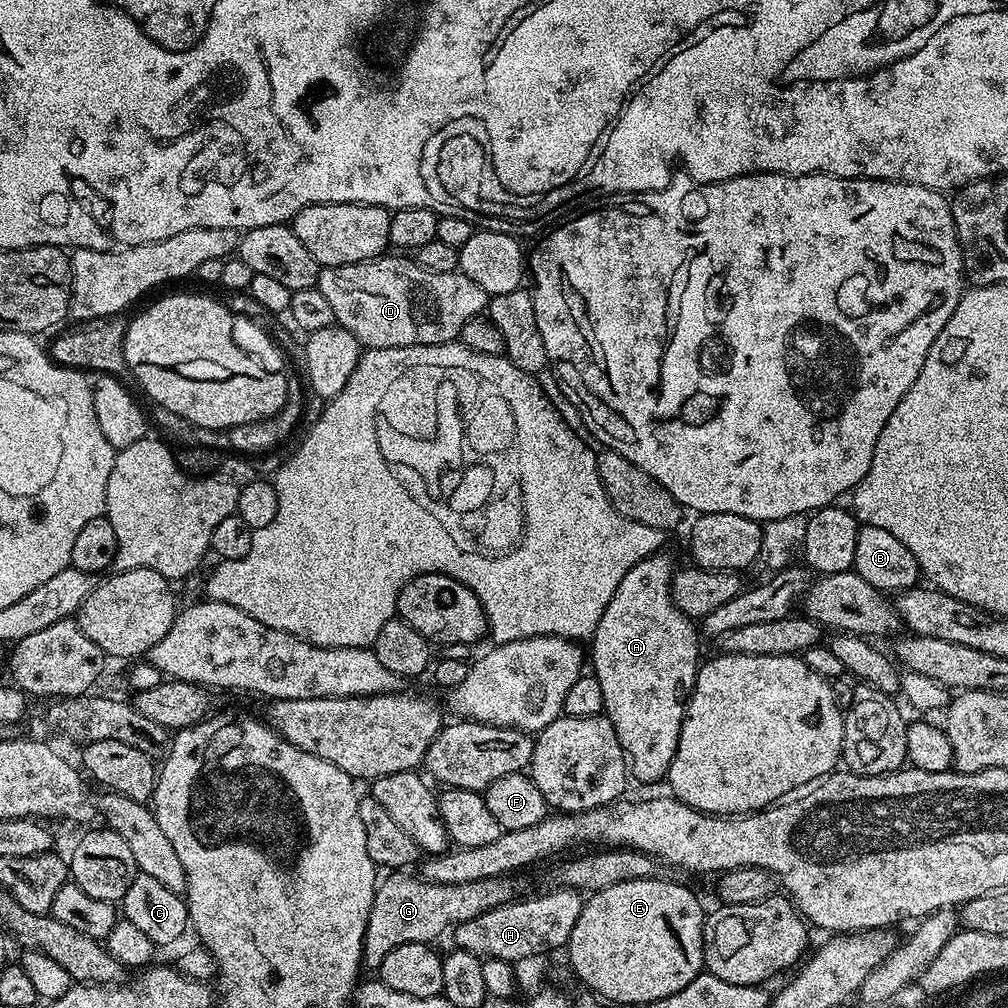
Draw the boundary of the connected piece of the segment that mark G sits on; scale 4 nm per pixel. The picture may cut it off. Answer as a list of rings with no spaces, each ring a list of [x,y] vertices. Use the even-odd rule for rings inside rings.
[[[403,871],[393,872],[396,873],[386,877],[385,880],[383,877],[376,886],[376,897],[372,903],[364,935],[362,964],[365,969],[379,969],[382,958],[398,946],[406,946],[410,942],[432,944],[443,934],[444,928],[451,929],[486,910],[494,910],[509,903],[517,895],[511,879],[502,876],[465,884],[439,884],[416,874],[403,876],[400,873]]]

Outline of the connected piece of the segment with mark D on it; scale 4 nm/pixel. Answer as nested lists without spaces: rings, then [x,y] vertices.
[[[385,254],[357,264],[321,267],[316,287],[334,309],[336,324],[350,330],[365,349],[455,341],[462,326],[481,315],[490,299],[478,282],[470,282],[459,270],[434,274],[434,270],[426,270],[404,254]]]

